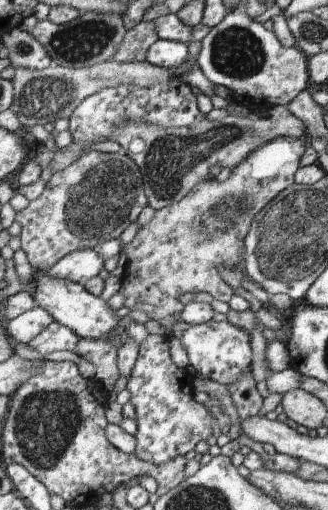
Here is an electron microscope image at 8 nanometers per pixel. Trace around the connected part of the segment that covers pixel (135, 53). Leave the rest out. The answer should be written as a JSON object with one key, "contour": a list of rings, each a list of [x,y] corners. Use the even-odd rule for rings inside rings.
{"contour":[[[141,21],[127,30],[123,42],[113,55],[117,62],[144,61],[148,48],[159,38],[155,21]]]}

